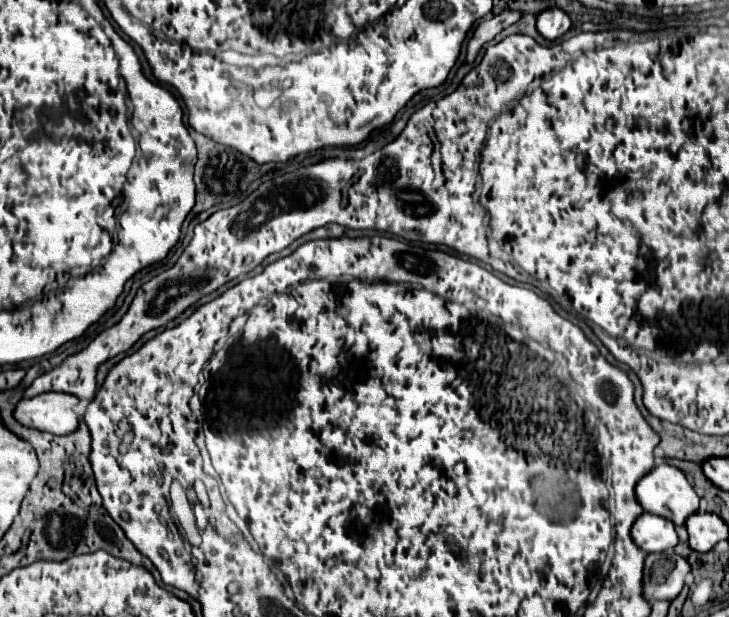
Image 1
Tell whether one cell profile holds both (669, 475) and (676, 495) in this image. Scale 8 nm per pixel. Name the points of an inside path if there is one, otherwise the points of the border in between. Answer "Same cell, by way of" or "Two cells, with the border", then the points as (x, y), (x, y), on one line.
Same cell, by way of (671, 485)

